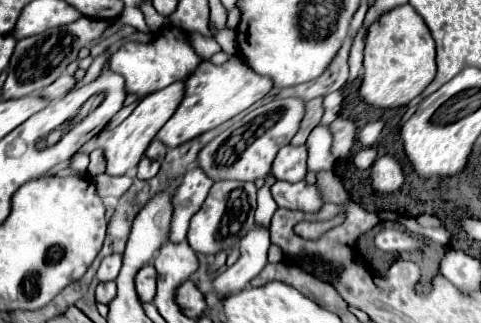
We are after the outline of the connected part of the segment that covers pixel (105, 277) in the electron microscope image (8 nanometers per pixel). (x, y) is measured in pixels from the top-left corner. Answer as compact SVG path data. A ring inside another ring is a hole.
M109 255L109 257L105 257L103 261L101 261L101 265L99 265L99 269L97 269L97 279L103 283L103 281L115 281L115 277L117 277L117 273L119 273L119 269L121 269L121 255Z

